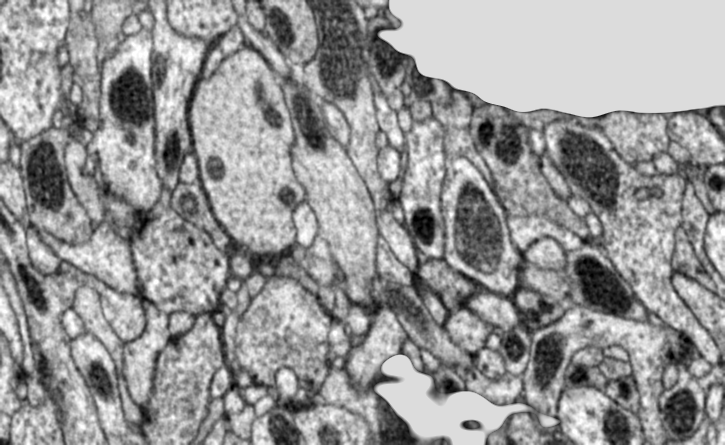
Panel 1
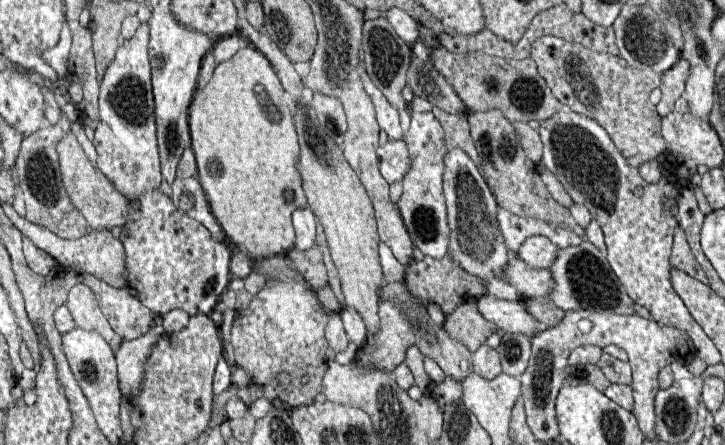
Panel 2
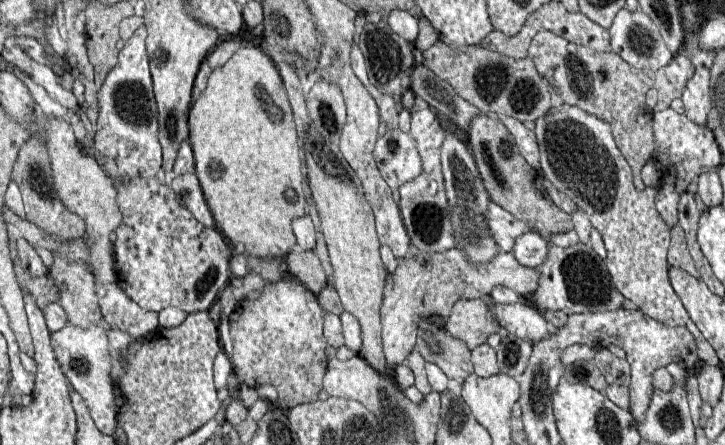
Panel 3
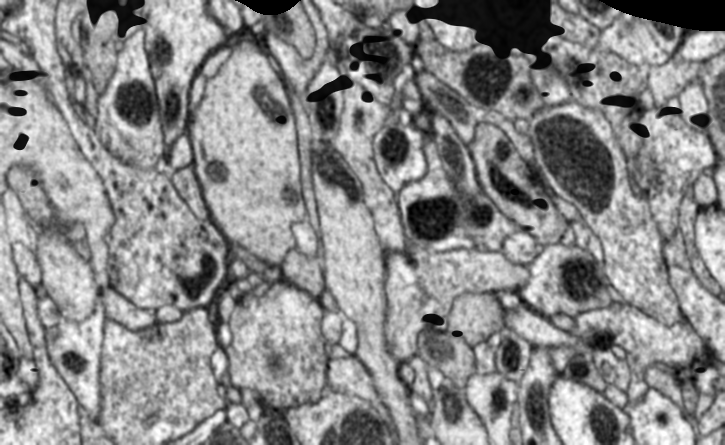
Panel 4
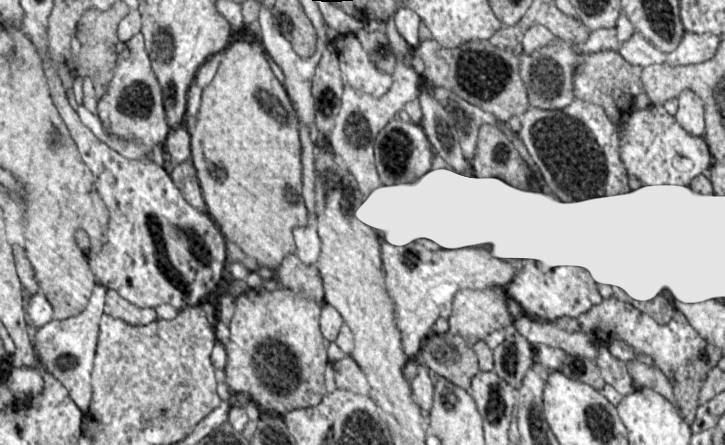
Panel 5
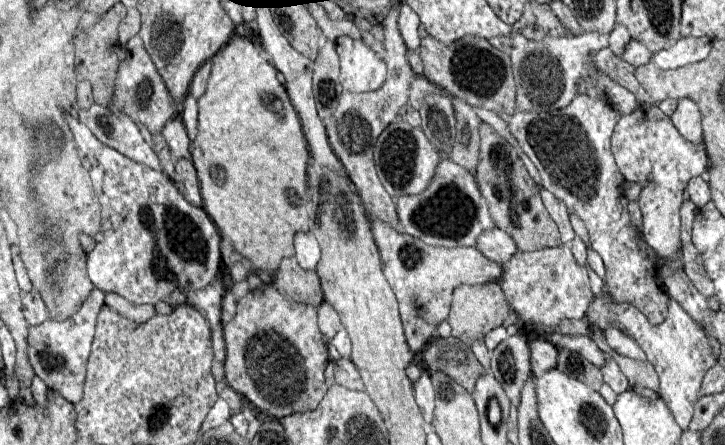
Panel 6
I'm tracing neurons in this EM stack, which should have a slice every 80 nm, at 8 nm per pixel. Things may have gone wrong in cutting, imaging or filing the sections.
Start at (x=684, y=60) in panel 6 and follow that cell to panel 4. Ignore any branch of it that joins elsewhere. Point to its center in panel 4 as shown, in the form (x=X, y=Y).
(x=699, y=46)

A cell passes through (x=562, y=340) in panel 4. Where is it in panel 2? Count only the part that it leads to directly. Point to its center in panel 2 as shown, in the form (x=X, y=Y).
(x=511, y=317)

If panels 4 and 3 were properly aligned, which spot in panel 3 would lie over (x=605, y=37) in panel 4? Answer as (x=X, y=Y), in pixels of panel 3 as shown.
(x=605, y=37)

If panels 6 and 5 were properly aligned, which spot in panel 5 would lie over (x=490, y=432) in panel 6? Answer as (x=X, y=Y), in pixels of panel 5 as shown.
(x=490, y=432)

